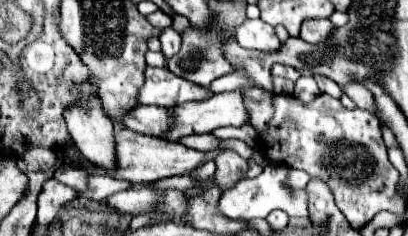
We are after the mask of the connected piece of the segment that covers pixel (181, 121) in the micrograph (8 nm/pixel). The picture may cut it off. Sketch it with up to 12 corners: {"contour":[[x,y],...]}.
{"contour":[[242,91],[216,93],[172,109],[178,141],[248,119]]}

